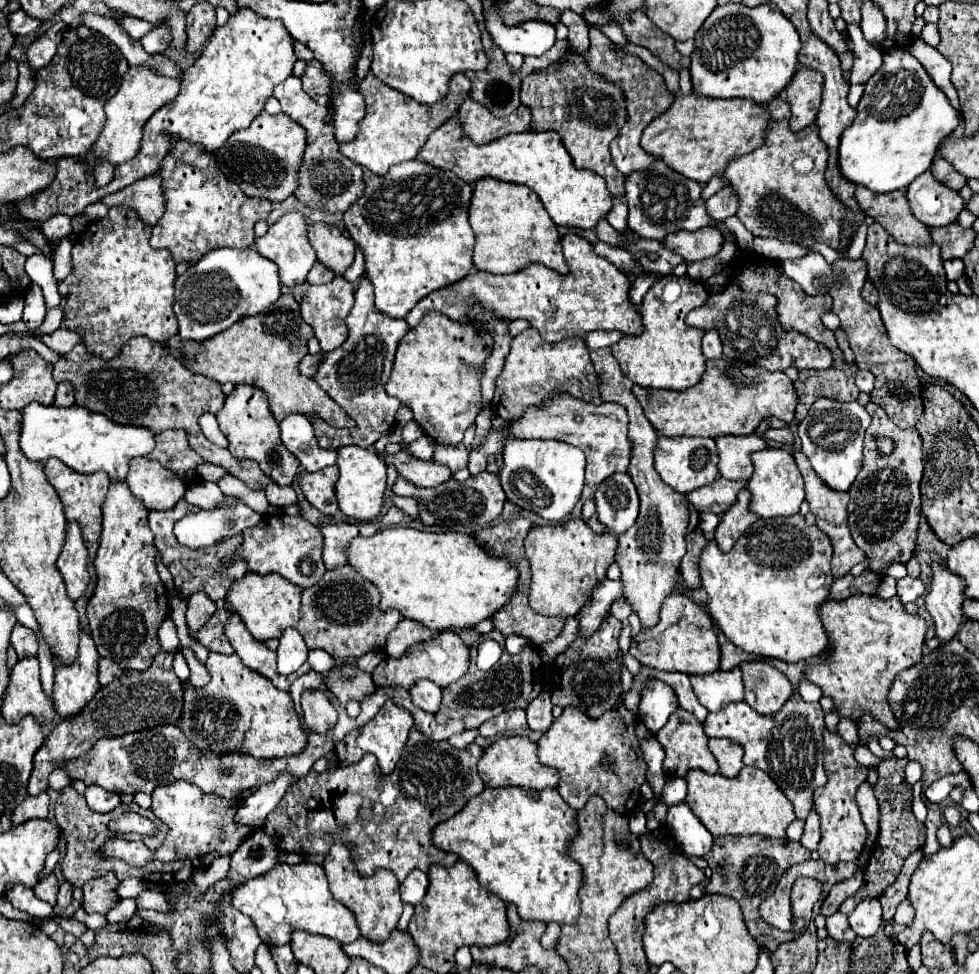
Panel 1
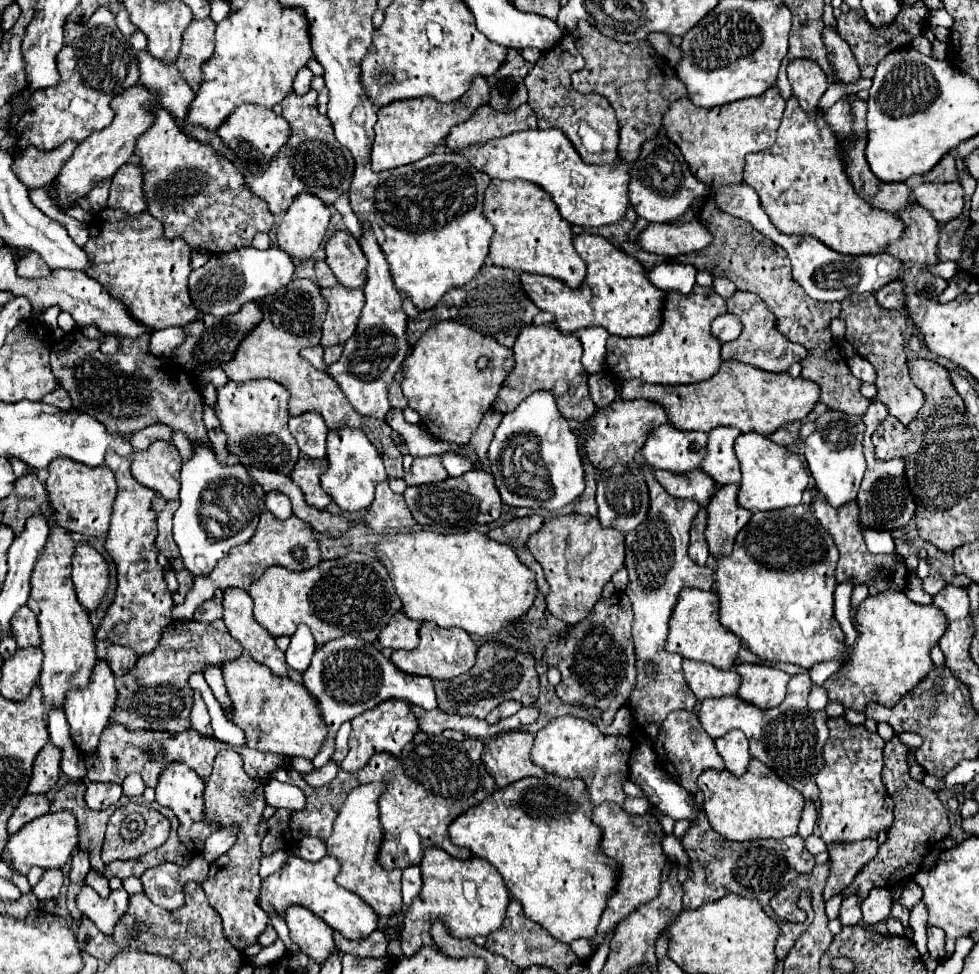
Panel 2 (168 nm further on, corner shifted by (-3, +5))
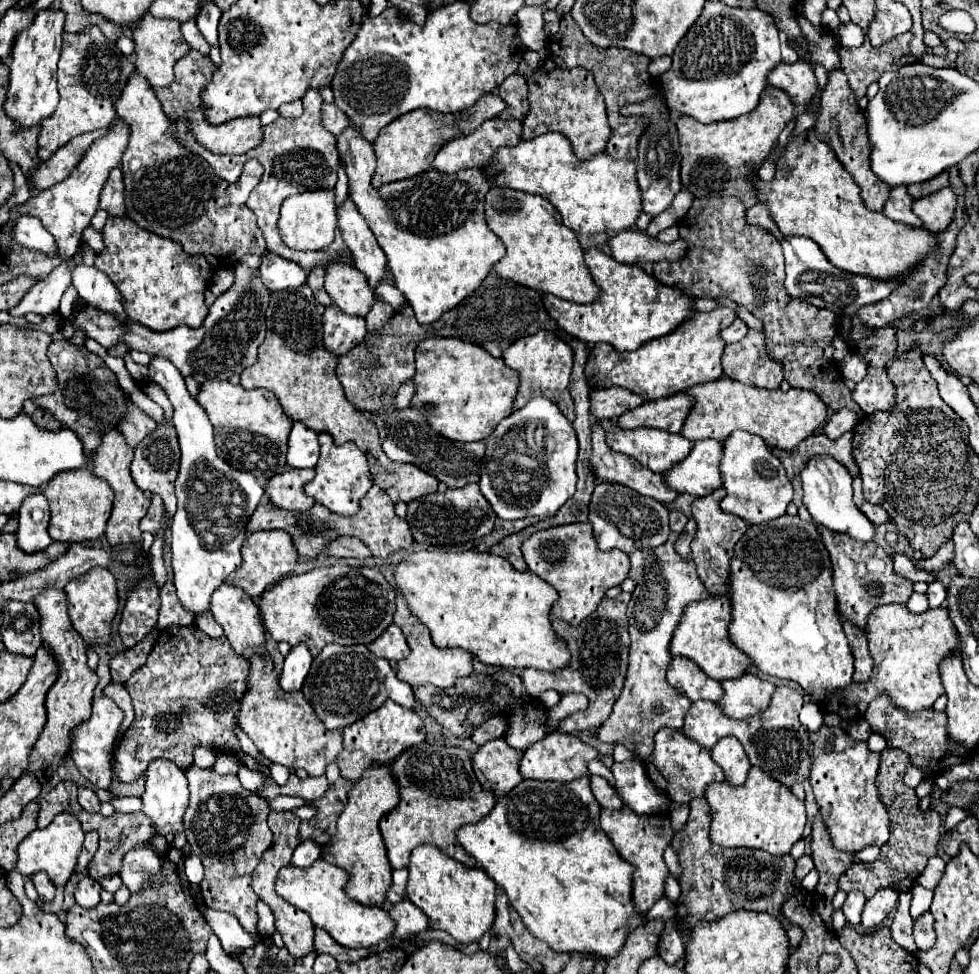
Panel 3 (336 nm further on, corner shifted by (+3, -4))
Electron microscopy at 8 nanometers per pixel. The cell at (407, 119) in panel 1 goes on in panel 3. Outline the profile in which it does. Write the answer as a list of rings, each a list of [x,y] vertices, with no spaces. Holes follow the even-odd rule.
[[[487,93],[473,107],[459,111],[459,113],[441,115],[431,109],[415,109],[407,115],[401,115],[399,119],[391,121],[375,139],[377,169],[373,173],[371,185],[377,187],[383,183],[407,179],[407,177],[427,171],[445,141],[451,141],[453,137],[459,137],[459,135],[469,135],[473,131],[473,119],[475,119],[475,129],[477,129],[483,121],[497,117],[503,109],[505,109],[505,103],[501,101],[501,97],[495,93]]]

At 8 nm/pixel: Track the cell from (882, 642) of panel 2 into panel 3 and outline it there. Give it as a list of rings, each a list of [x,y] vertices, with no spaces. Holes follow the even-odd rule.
[[[881,605],[871,611],[865,625],[865,635],[869,641],[869,653],[873,657],[871,679],[831,691],[825,697],[827,711],[837,713],[843,721],[853,721],[863,717],[869,703],[879,695],[887,695],[889,701],[903,711],[931,707],[943,693],[939,663],[957,647],[955,625],[951,623],[947,609],[939,607],[915,615],[905,605]]]

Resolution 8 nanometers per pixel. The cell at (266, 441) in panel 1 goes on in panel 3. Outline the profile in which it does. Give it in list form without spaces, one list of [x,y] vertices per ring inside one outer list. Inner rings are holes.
[[[207,381],[197,395],[197,403],[207,411],[207,417],[215,427],[219,457],[231,467],[255,475],[261,485],[287,469],[287,439],[293,423],[271,391],[247,391],[229,381]]]

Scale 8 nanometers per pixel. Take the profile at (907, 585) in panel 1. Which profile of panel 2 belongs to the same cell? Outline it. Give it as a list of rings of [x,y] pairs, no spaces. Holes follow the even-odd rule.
[[[929,576],[929,578],[925,578],[923,580],[923,588],[925,588],[925,592],[929,592],[931,596],[935,596],[939,590],[943,590],[947,586],[947,582],[943,580],[943,578],[933,578],[933,576]]]

